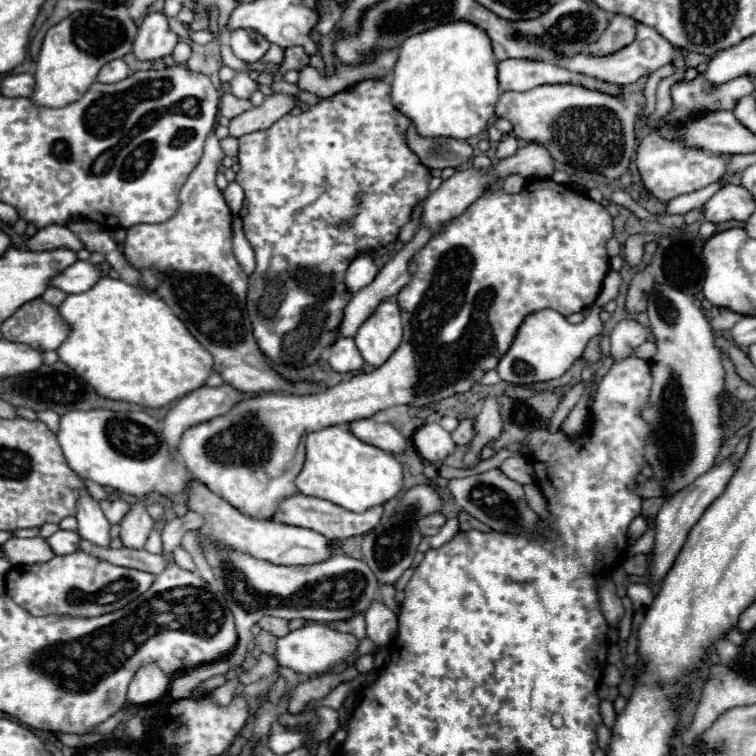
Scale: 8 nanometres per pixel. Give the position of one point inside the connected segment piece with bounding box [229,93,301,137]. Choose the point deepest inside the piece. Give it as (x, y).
(276, 105)

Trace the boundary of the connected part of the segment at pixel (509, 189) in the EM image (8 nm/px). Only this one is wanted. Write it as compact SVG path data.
M513 175L513 177L507 177L503 181L503 191L505 193L519 193L523 187L525 187L525 179L521 175Z

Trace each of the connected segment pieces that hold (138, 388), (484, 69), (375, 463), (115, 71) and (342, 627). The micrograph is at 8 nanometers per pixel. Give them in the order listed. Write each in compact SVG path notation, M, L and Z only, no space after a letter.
M103 277L85 293L67 295L59 305L61 317L73 327L71 335L57 349L59 359L65 361L75 373L81 373L97 395L115 401L127 401L143 407L165 407L181 399L185 393L199 389L207 383L213 371L213 355L189 333L185 323L165 305L157 295L147 295L141 289L125 285L121 279Z
M451 21L437 25L401 43L399 61L393 69L391 101L401 113L405 113L413 121L413 125L423 137L469 139L473 135L479 135L493 117L499 99L497 65L499 61L493 55L489 35L481 27L469 21Z
M325 427L313 431L305 439L307 459L301 473L295 479L299 493L331 501L347 511L363 513L369 507L383 505L393 499L403 485L403 469L395 455L385 453L369 443L357 439L345 427Z
M115 59L115 61L107 63L107 65L99 71L97 81L99 81L99 83L117 83L117 81L125 79L127 75L129 75L127 63L125 63L123 59Z
M355 613L351 619L333 621L333 623L327 623L327 625L331 629L335 629L335 631L343 631L343 633L355 635L357 641L363 641L365 639L365 613Z

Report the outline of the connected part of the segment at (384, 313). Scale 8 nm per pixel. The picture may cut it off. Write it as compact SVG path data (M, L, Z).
M383 301L361 325L359 333L355 335L355 345L369 365L379 367L401 345L401 337L403 325L399 305L395 301Z

